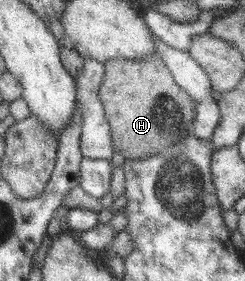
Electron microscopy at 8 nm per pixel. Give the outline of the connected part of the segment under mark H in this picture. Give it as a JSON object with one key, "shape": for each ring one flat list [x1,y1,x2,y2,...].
{"shape":[[161,57,151,59,117,59,106,63,106,75,100,89,107,117,113,132,113,141,116,151,125,155,126,159,149,159,165,151,169,145,179,143,194,131,195,100,191,94,180,86,174,78,174,73]]}

